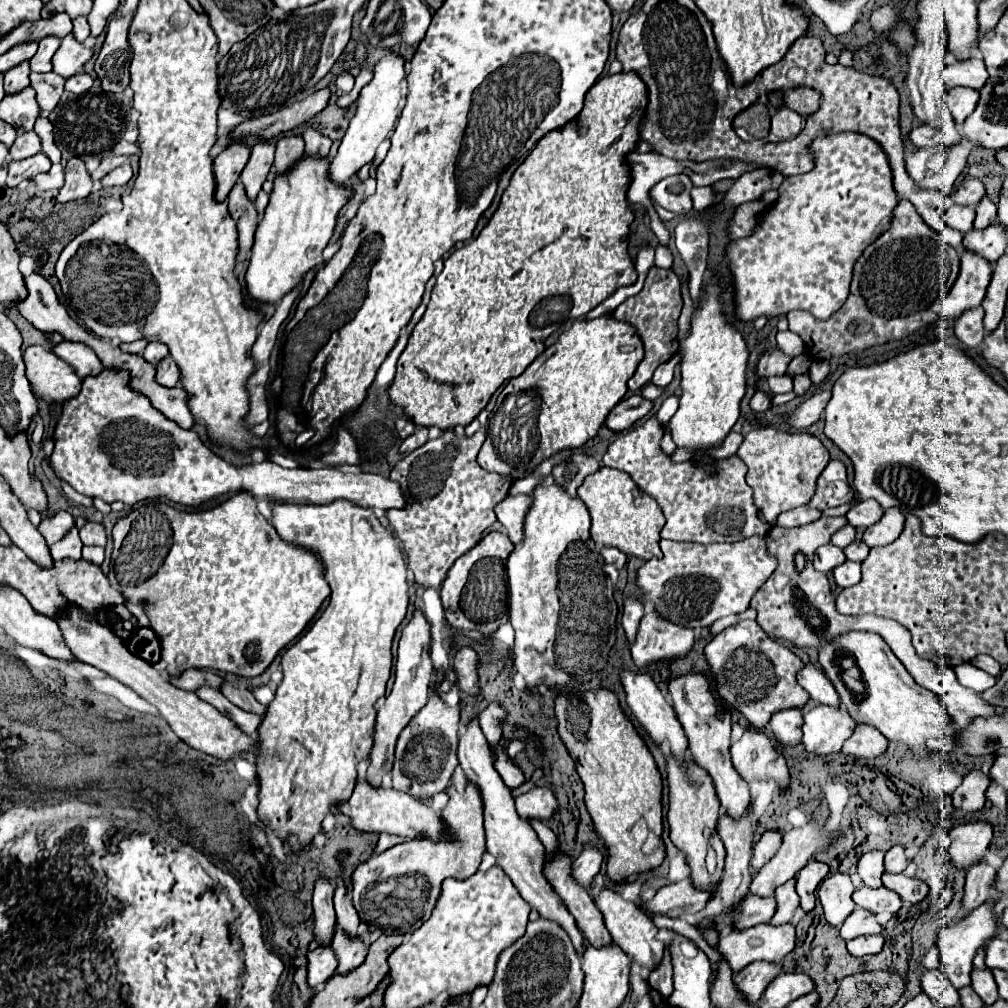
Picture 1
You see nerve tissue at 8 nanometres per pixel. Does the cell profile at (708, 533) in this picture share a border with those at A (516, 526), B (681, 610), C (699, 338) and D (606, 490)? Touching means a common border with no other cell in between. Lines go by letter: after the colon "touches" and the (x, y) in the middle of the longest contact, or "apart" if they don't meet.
A: apart
B: touches (712, 543)
C: touches (703, 469)
D: touches (642, 491)

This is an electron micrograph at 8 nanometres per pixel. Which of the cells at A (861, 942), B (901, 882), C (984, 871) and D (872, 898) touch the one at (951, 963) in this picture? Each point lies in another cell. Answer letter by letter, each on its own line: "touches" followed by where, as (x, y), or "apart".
A: apart
B: apart
C: touches (979, 905)
D: apart

